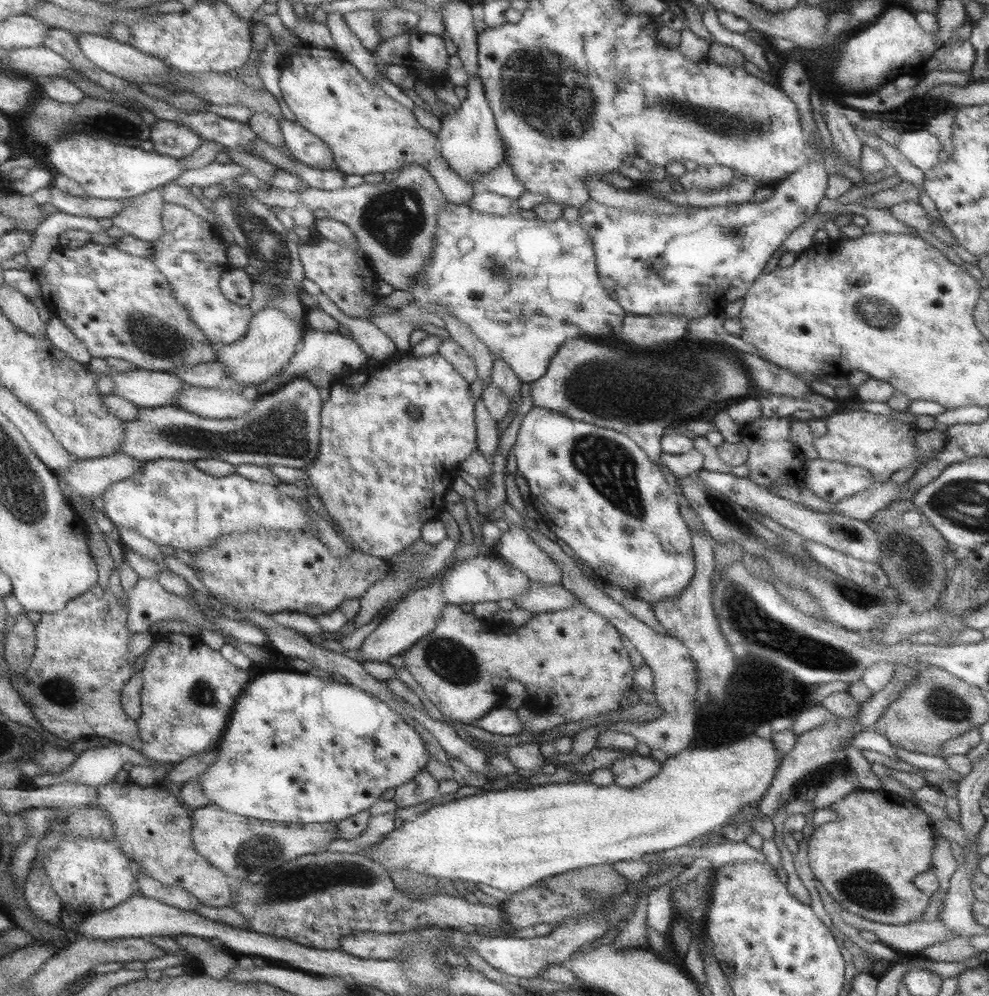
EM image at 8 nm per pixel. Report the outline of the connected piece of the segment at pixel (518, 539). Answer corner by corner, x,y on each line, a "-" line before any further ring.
512,525
508,531
502,533
500,541
496,544
493,555
500,556
512,566
523,570
531,581
561,584
563,577
561,567
532,541
524,528

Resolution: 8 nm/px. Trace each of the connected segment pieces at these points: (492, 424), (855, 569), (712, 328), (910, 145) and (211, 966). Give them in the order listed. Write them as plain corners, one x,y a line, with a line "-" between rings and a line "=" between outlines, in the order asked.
478,398
475,402
475,422
477,431
477,450
488,461
492,461
499,447
498,424
486,410
484,402
=
807,539
805,541
801,547
815,562
835,572
840,578
850,579
854,586
862,585
872,590
882,590
889,586
889,576
880,565
855,559
828,545
=
724,312
708,313
691,318
687,336
696,342
722,343
736,351
762,357
763,354
753,344
746,342
742,337
730,334
725,329
726,319
=
929,130
904,132
902,140
895,147
923,171
930,170
938,163
938,153
944,148
943,142
=
180,934
172,937
172,940
177,941
191,958
198,958
203,965
203,974
221,978
237,967
238,955
224,946
212,945
208,939

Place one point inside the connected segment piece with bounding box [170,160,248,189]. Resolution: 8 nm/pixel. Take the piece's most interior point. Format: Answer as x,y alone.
214,173

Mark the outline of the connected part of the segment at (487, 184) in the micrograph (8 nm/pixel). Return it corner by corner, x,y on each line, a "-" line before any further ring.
506,159
498,168
487,172
487,174
481,174
478,182
480,182
480,186
486,188
486,191
510,199
518,199
527,192
524,185
515,179
511,164

